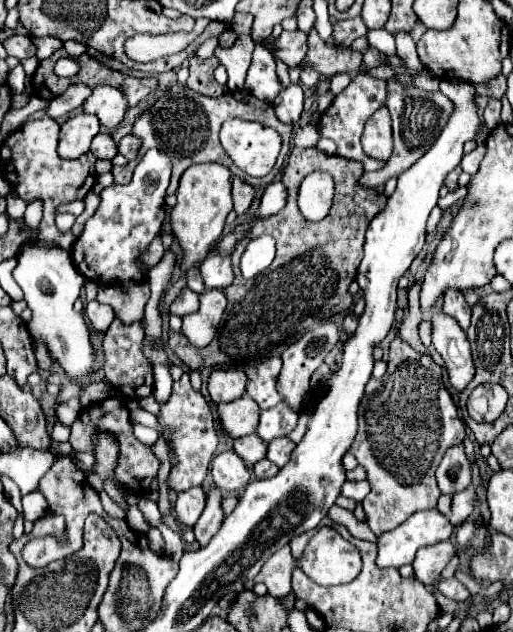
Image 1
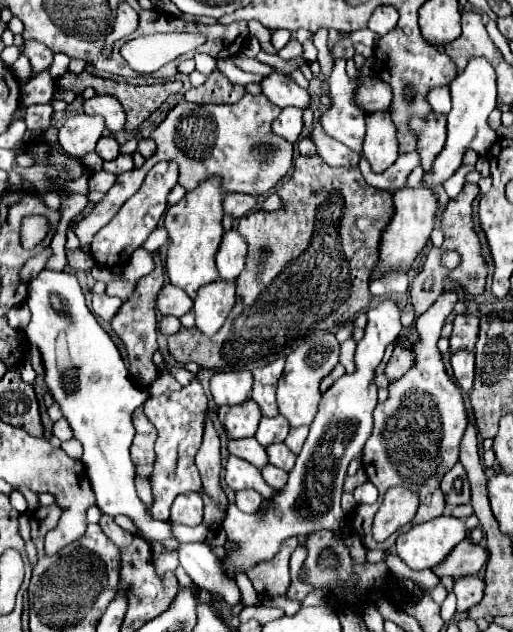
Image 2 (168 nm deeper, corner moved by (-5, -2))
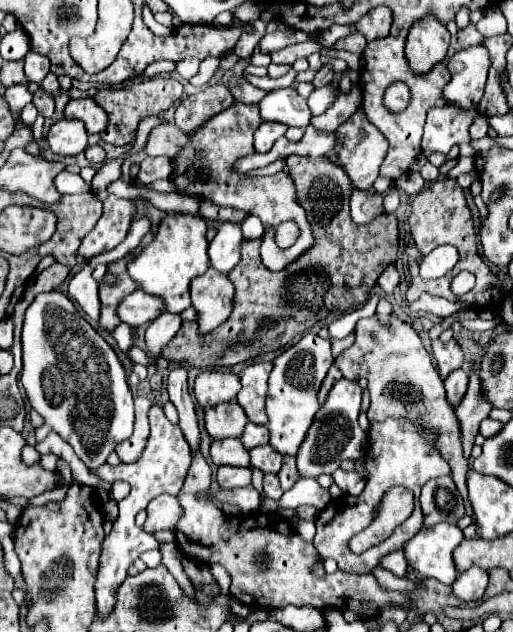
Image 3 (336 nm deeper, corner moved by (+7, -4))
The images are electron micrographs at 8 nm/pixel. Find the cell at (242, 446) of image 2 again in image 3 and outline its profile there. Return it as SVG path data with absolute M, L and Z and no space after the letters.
M240 439L212 441L210 455L216 465L234 465L234 467L248 467L250 465L248 451L244 449Z

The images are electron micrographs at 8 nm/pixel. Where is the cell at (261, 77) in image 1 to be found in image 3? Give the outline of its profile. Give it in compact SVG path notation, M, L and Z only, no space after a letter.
M294 87L266 93L266 97L260 101L260 115L262 121L278 121L294 127L306 127L312 117L306 99L300 97Z

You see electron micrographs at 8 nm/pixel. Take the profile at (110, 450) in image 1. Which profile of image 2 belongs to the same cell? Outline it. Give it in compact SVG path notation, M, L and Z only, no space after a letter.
M40 271L28 285L28 307L32 311L32 321L26 327L26 337L38 347L44 363L44 383L60 405L74 437L84 447L82 463L96 495L96 505L110 517L118 513L132 517L144 539L158 541L168 551L176 549L186 573L200 589L224 599L230 607L244 605L236 579L226 573L222 559L212 547L208 543L178 543L168 523L154 521L146 513L146 505L138 499L134 487L136 473L130 459L130 445L134 439L132 413L144 405L150 395L146 389L134 385L118 347L86 307L78 279L66 271Z

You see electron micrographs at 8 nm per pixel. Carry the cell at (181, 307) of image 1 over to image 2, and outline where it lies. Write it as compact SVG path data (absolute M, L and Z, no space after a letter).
M164 285L160 289L160 293L156 295L156 309L162 315L174 315L174 317L182 317L184 313L188 313L192 309L192 299L186 295L186 291L172 287L172 285Z

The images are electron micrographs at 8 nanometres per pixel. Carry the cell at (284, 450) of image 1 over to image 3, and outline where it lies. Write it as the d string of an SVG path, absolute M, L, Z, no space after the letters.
M262 445L250 449L250 465L258 467L264 473L278 473L282 465L282 457L270 445Z

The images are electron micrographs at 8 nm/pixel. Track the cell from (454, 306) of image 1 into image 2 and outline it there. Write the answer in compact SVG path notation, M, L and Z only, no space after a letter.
M458 315L454 319L454 331L450 337L450 353L460 349L474 351L478 339L478 317L476 315Z

